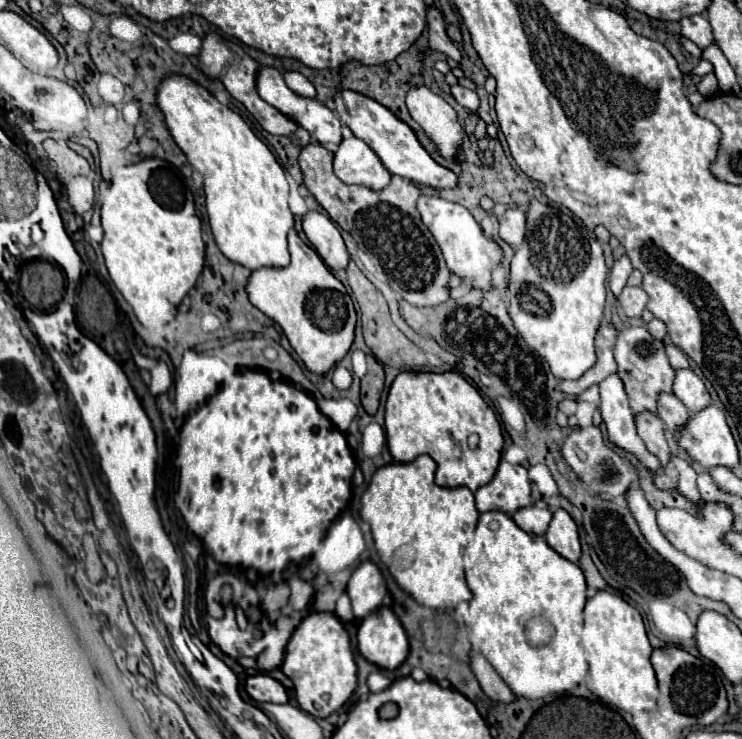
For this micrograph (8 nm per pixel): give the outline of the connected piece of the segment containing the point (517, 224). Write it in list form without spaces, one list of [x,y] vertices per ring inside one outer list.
[[[518,206],[508,208],[504,218],[500,220],[500,240],[508,242],[514,250],[524,242],[524,232],[526,232],[526,212],[520,210]]]

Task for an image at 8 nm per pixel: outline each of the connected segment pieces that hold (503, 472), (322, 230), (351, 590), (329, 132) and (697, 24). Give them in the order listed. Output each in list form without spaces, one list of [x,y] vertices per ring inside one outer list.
[[[506,460],[500,462],[494,478],[474,492],[478,512],[500,510],[514,514],[520,508],[530,506],[530,480],[528,470],[524,466],[508,464]]]
[[[308,212],[302,218],[302,228],[316,248],[318,256],[326,262],[330,270],[346,270],[350,264],[350,254],[346,250],[346,244],[334,226],[334,222],[326,214]]]
[[[370,560],[362,562],[354,570],[346,592],[352,598],[352,612],[354,612],[354,618],[358,620],[366,618],[372,610],[376,610],[382,604],[384,596],[388,594],[380,568]]]
[[[264,66],[260,68],[260,74],[258,74],[258,94],[268,102],[272,104],[274,108],[278,108],[280,112],[284,112],[286,116],[292,116],[302,128],[306,128],[310,132],[312,138],[316,138],[320,144],[328,144],[328,142],[334,142],[334,144],[340,144],[342,142],[342,124],[338,120],[338,116],[320,100],[316,98],[306,98],[306,96],[300,96],[296,94],[294,90],[290,90],[282,78],[282,74],[276,70],[276,68],[270,68],[270,66]]]
[[[688,16],[680,20],[682,24],[682,36],[686,36],[688,40],[692,40],[698,48],[708,48],[710,44],[714,44],[714,36],[712,36],[712,28],[710,22],[702,16]]]

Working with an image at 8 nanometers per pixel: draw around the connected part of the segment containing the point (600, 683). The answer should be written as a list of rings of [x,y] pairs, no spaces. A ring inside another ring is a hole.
[[[598,592],[588,598],[584,608],[582,646],[590,664],[588,688],[606,704],[626,712],[654,710],[658,698],[658,680],[650,662],[652,646],[640,612],[610,592]]]

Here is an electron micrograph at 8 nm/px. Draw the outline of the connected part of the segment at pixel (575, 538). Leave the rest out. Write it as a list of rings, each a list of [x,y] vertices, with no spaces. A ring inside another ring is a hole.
[[[566,510],[554,512],[554,518],[552,518],[550,528],[546,532],[546,542],[550,544],[550,548],[554,548],[566,560],[578,564],[578,560],[582,556],[578,526]]]

